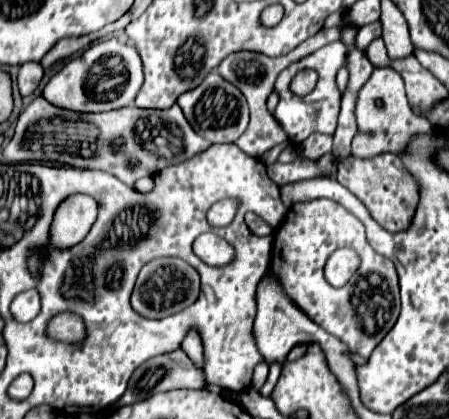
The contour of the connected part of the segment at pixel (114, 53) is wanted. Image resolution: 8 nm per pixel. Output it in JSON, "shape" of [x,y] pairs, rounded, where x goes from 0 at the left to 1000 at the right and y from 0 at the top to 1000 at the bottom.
{"shape":[[[241,93],[209,103],[183,131],[165,136],[143,155],[98,208],[98,236],[138,260],[160,260],[178,270],[249,265],[294,251],[298,232],[316,208],[316,150],[312,131],[294,107],[276,107],[263,93]]]}

